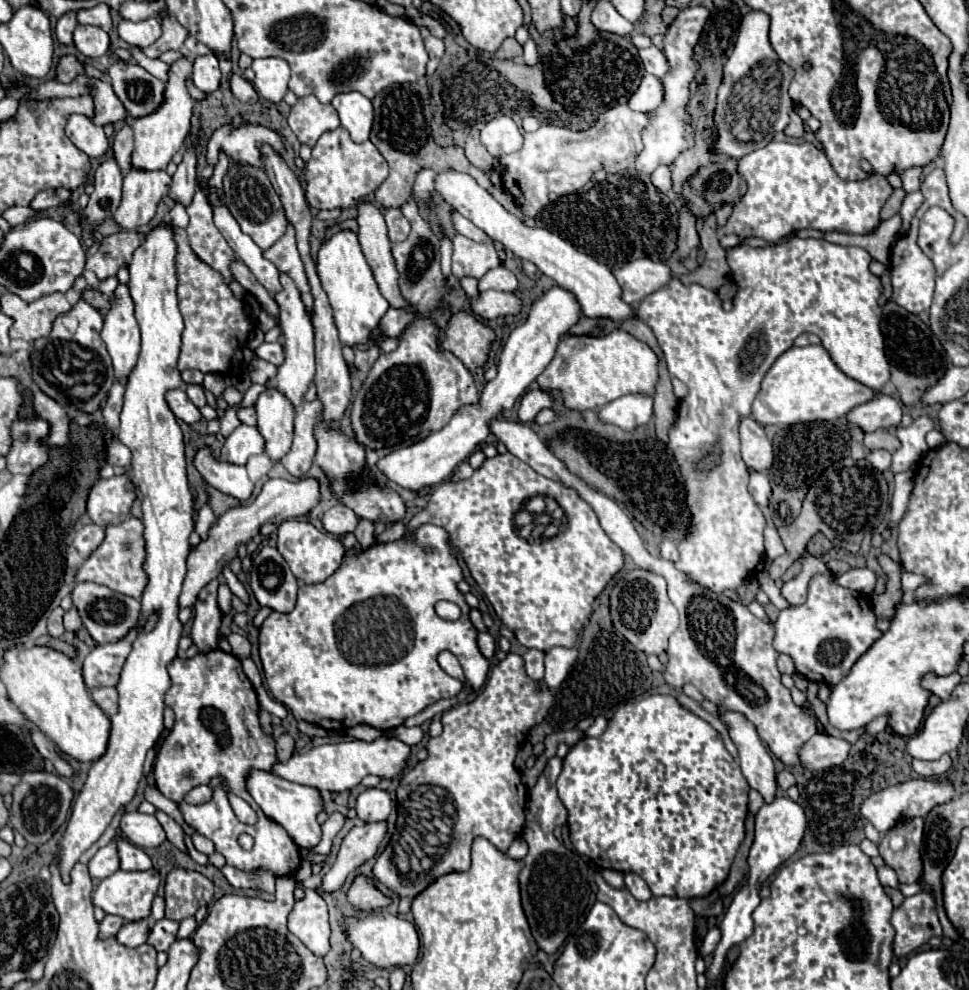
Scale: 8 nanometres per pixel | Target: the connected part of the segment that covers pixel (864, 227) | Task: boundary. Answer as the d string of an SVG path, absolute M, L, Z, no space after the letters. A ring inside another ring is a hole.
M770 142L764 148L758 148L746 158L740 160L738 172L748 182L746 194L734 204L730 218L724 226L718 226L722 234L740 234L740 236L758 236L768 242L776 242L792 230L816 228L820 232L848 232L848 234L872 234L880 226L880 210L884 202L890 198L894 188L882 174L870 172L868 178L850 182L842 180L830 166L824 150L816 148L814 144L790 144L790 142Z

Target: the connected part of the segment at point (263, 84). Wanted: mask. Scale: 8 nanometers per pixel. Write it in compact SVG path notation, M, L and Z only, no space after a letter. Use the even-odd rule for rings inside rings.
M258 58L252 62L252 70L256 72L254 78L256 92L270 102L280 102L288 92L290 78L288 62L282 58Z

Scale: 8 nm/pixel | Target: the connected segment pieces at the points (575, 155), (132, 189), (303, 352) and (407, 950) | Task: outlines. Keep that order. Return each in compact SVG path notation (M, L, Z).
M614 104L612 108L608 108L606 112L598 116L598 124L590 128L588 132L576 134L562 126L542 124L536 132L524 134L524 146L518 152L500 158L506 164L502 172L504 188L514 196L516 204L522 208L526 216L536 216L538 210L542 210L548 204L548 194L552 190L562 190L562 194L572 194L572 192L578 192L592 178L592 174L600 168L606 170L608 174L614 174L614 172L622 172L628 166L632 166L634 158L642 150L642 130L648 126L648 122L650 122L650 116L646 112L634 112L628 108L627 104Z
M134 170L124 176L122 204L114 212L114 220L126 228L134 230L152 220L160 198L170 190L172 176L166 170Z
M280 272L282 290L274 294L274 300L280 306L280 328L282 328L282 342L286 348L286 360L278 368L276 374L276 386L280 392L284 392L294 406L298 406L314 380L314 332L312 332L312 320L310 314L306 314L306 306L302 306L302 294L298 294L298 286L294 286L294 280L288 274Z
M386 910L370 912L356 918L348 918L344 926L348 928L348 938L354 944L354 948L358 948L360 954L378 968L412 966L418 960L418 946L420 946L418 932L412 922L404 920L398 914L390 914Z

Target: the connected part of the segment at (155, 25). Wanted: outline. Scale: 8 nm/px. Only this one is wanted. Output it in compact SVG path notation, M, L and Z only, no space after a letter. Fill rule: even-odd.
M148 18L142 22L130 22L130 20L122 20L118 24L118 34L124 42L128 42L130 46L138 46L138 48L146 48L150 46L154 40L160 38L162 30L160 30L160 22L156 18Z

